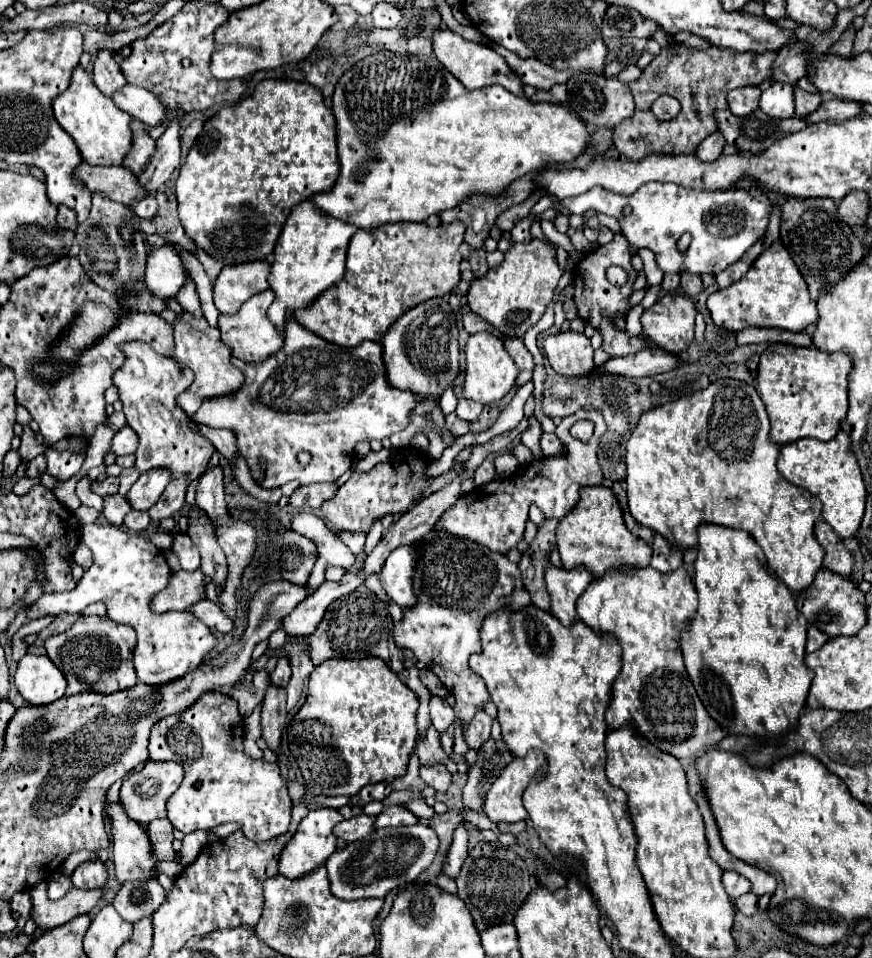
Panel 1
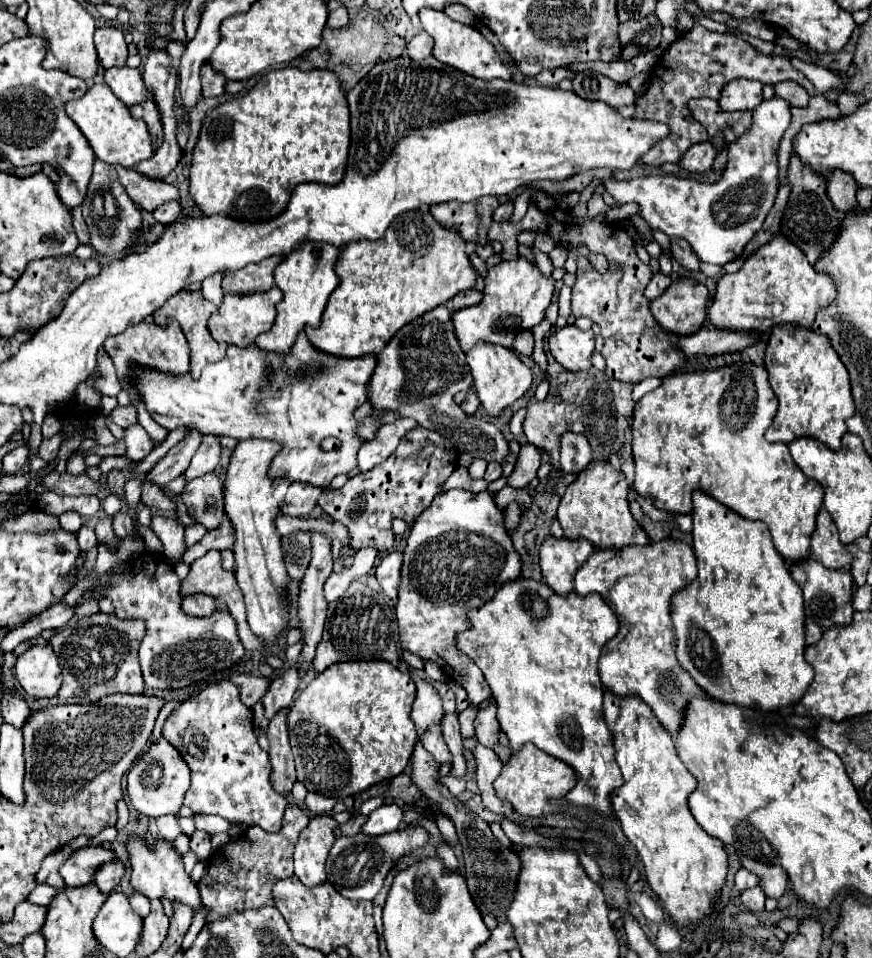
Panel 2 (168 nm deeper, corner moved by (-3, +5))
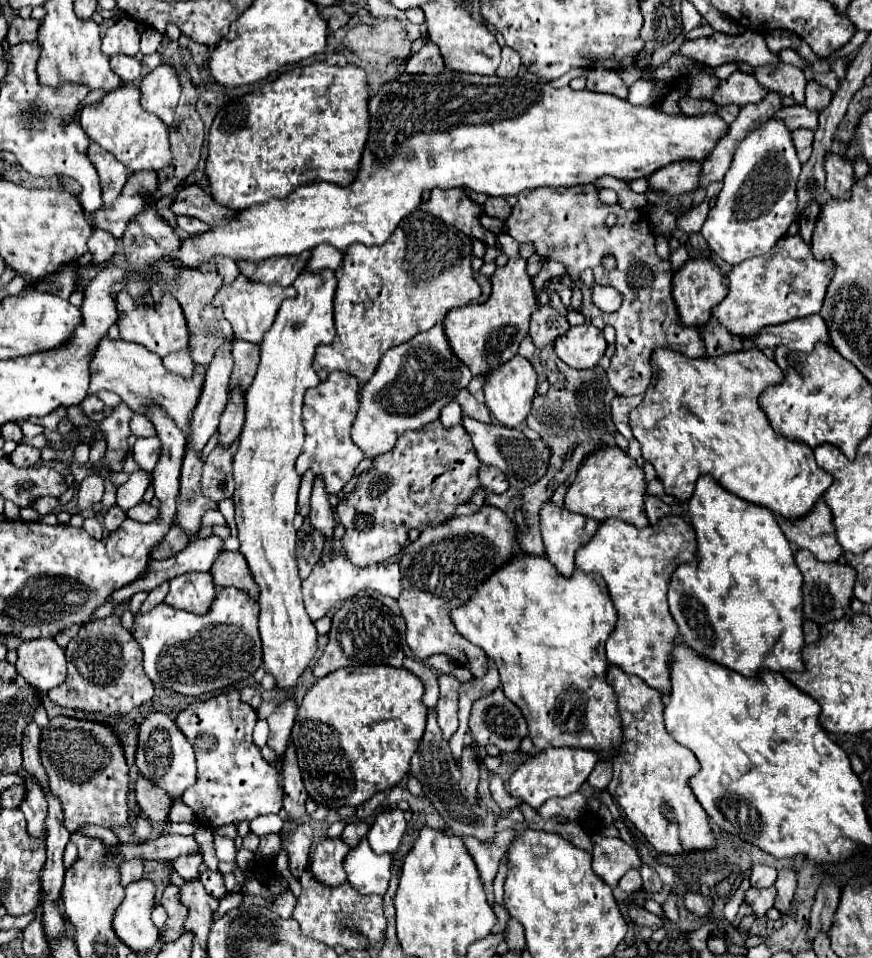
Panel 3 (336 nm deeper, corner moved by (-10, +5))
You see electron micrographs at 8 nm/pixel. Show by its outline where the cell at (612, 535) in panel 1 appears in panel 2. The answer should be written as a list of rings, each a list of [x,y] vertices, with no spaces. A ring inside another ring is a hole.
[[[606,460],[590,462],[580,478],[566,488],[560,506],[558,522],[564,530],[564,538],[578,540],[584,538],[596,548],[624,548],[624,546],[646,546],[650,540],[640,524],[632,518],[628,508],[628,482],[622,472],[614,470]]]

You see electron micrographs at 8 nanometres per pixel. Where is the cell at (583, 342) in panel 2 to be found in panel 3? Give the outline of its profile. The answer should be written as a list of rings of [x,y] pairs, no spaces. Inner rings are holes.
[[[585,322],[581,326],[571,326],[567,334],[555,340],[553,346],[555,346],[555,354],[565,364],[583,370],[599,364],[601,356],[605,354],[607,342],[599,328],[595,328],[591,322]]]

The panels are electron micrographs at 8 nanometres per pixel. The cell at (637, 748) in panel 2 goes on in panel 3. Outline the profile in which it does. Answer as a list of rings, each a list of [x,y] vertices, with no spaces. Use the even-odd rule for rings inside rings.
[[[613,664],[607,668],[607,684],[615,690],[623,730],[621,746],[613,760],[613,780],[607,786],[609,794],[657,852],[679,854],[713,848],[715,838],[707,814],[687,786],[687,778],[699,772],[699,762],[689,748],[667,734],[661,692]]]

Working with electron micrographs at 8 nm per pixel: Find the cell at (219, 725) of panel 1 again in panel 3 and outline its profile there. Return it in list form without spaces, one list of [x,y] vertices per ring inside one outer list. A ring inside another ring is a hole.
[[[237,690],[187,706],[175,722],[183,728],[197,756],[197,782],[183,792],[183,802],[195,812],[199,824],[219,828],[231,822],[253,820],[261,814],[277,814],[287,820],[277,770],[263,760],[251,738],[257,714],[239,700]]]

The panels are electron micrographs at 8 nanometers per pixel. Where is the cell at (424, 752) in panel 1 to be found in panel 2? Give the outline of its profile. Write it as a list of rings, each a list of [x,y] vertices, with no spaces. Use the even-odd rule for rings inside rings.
[[[412,672],[412,676],[414,676],[416,688],[418,688],[416,700],[412,706],[412,720],[416,724],[418,734],[424,734],[430,726],[440,724],[440,718],[444,716],[442,700],[440,700],[438,692],[418,676],[418,672]]]

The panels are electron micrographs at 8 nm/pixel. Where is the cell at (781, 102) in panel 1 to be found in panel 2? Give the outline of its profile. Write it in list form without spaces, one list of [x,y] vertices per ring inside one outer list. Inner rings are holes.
[[[780,96],[762,100],[754,110],[752,130],[728,148],[726,170],[714,184],[702,184],[702,188],[696,188],[696,180],[692,178],[666,174],[634,180],[616,180],[610,176],[602,180],[602,186],[616,204],[636,202],[640,206],[638,216],[650,226],[650,230],[660,230],[668,238],[684,238],[702,262],[724,266],[740,256],[742,248],[762,228],[764,218],[774,204],[778,192],[776,148],[790,120],[792,114],[788,100]]]

